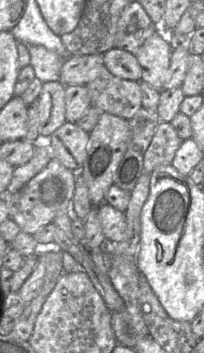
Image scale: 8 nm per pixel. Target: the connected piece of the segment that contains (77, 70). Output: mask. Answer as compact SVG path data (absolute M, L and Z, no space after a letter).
M103 54L70 56L62 65L60 82L65 86L87 85L104 66Z

